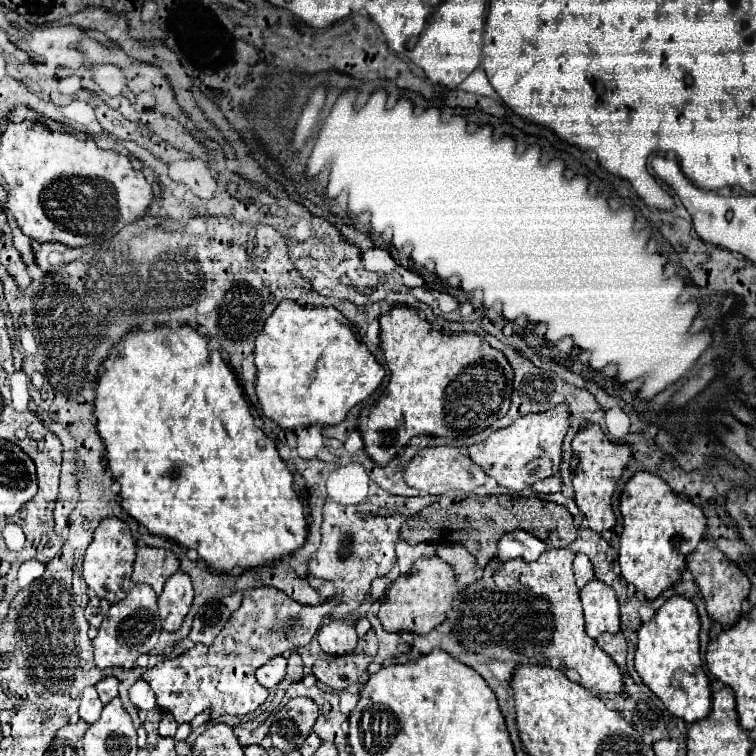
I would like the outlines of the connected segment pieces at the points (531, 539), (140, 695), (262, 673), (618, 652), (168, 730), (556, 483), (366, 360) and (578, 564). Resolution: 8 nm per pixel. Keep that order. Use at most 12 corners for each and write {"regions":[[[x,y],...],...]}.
{"regions":[[[528,532],[504,534],[498,540],[498,560],[538,560],[546,550]],[[144,680],[130,688],[130,700],[138,710],[154,710],[156,696]],[[284,656],[270,658],[256,670],[262,686],[274,688],[286,674]],[[622,632],[600,634],[598,646],[618,666],[626,666],[626,640]],[[162,712],[160,736],[174,736],[178,722],[170,712]],[[560,476],[534,482],[532,490],[542,494],[558,492],[564,482]],[[284,300],[256,338],[262,412],[346,420],[384,368],[336,308]],[[576,554],[574,576],[582,588],[594,578],[594,566],[586,554]]]}

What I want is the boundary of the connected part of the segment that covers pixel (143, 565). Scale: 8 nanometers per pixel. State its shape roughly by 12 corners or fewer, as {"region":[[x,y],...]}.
{"region":[[142,546],[132,582],[160,594],[180,562],[170,550]]}

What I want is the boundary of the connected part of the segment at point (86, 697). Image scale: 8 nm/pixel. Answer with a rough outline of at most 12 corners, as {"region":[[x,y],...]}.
{"region":[[94,686],[84,688],[80,718],[94,724],[100,718],[102,702]]}

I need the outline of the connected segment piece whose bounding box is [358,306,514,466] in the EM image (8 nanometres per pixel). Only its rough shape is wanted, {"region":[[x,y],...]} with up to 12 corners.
{"region":[[380,318],[390,382],[358,418],[388,466],[414,436],[478,434],[514,370],[478,334]]}

